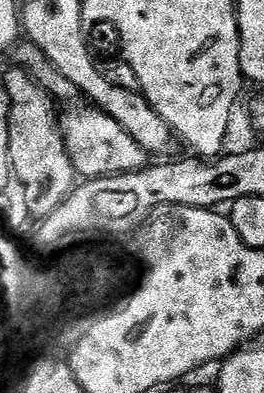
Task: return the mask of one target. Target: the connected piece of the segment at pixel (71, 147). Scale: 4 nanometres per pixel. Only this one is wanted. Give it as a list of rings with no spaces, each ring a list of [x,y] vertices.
[[[97,108],[80,109],[69,109],[65,113],[68,115],[60,118],[60,131],[64,134],[64,143],[72,166],[81,179],[105,178],[111,174],[129,174],[135,170],[143,170],[149,165],[149,153],[138,146],[138,142],[127,134],[122,125]]]

